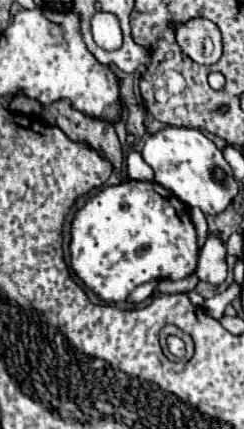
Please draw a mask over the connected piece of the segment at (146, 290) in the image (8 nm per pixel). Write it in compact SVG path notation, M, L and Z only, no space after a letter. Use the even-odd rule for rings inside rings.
M154 279L154 281L148 281L148 283L140 285L140 287L136 287L136 289L132 291L132 295L130 295L130 301L134 301L134 303L140 303L140 301L148 299L156 287L158 287L158 281L156 281L156 279Z

